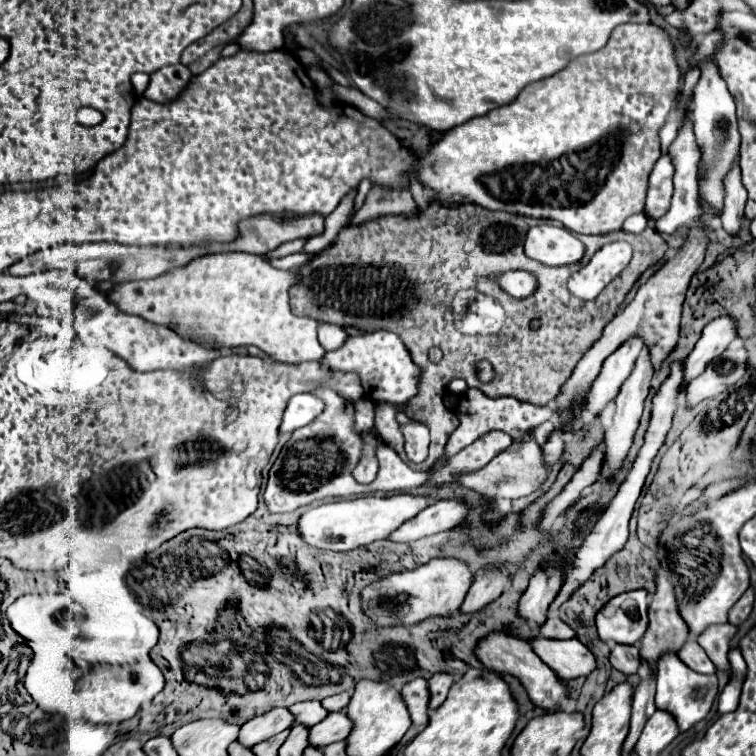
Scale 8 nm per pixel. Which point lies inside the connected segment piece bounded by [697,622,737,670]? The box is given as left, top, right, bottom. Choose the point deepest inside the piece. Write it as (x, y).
(715, 639)

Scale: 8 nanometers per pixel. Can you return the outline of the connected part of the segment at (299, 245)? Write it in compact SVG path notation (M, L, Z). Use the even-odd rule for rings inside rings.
M303 238L285 243L277 249L275 249L274 251L269 252L269 254L267 254L267 258L271 258L271 260L273 260L273 258L284 257L297 252L302 252L303 246L305 245L305 242L307 240L308 238Z

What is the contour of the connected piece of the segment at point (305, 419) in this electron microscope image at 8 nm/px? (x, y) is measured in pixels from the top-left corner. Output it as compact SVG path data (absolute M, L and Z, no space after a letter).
M295 394L283 414L283 422L279 426L279 432L293 432L305 424L309 424L315 416L319 416L323 410L323 402L315 398L313 394Z

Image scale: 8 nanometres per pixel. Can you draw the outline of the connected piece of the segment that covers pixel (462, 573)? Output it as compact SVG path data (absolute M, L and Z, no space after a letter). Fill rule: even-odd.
M433 558L427 564L405 570L399 574L391 574L371 586L367 586L363 596L363 610L365 614L377 622L379 626L389 624L413 624L421 622L433 614L447 616L453 614L465 600L471 586L471 570L467 562L459 558Z

